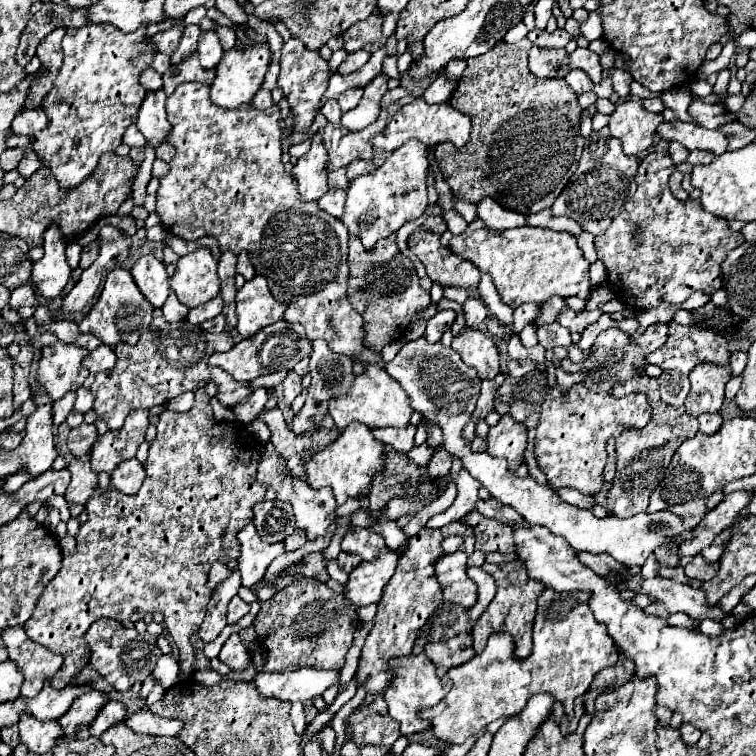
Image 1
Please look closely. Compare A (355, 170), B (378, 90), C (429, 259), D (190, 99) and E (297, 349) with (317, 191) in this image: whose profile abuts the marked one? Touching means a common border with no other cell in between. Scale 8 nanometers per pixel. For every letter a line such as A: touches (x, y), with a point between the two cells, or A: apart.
A: apart
B: apart
C: apart
D: touches (298, 189)
E: apart

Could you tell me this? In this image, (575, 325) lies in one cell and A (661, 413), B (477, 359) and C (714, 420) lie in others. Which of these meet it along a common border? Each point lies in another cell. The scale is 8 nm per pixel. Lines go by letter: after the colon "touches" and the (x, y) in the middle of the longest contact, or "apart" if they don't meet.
A: apart
B: apart
C: apart

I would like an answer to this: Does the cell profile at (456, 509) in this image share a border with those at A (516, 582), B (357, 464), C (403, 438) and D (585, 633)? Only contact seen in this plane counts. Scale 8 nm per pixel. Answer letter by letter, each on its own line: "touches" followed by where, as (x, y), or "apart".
A: apart
B: apart
C: apart
D: apart

